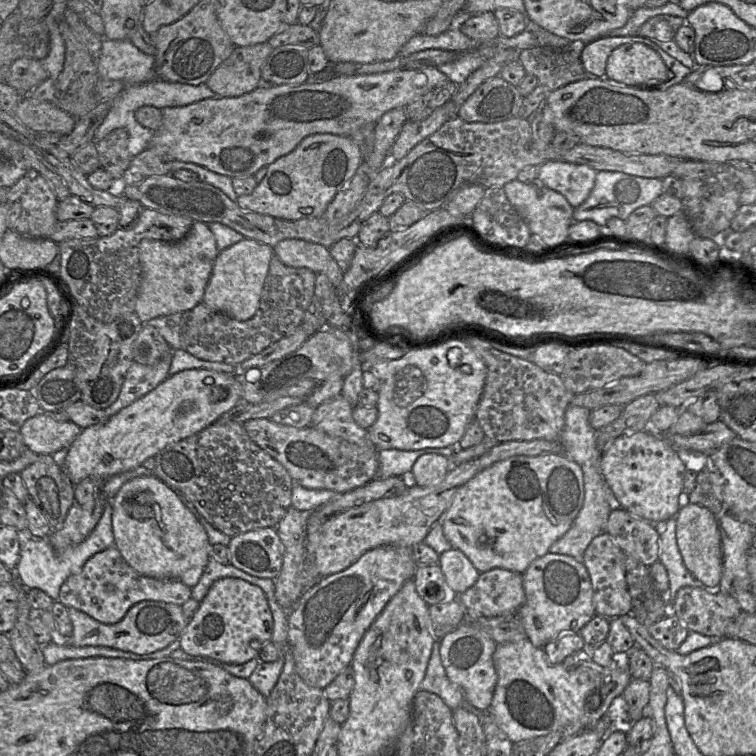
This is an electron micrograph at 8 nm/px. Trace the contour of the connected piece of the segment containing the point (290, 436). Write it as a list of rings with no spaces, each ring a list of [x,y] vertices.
[[[256,418],[243,423],[250,439],[278,461],[293,482],[307,489],[325,489],[346,493],[378,477],[377,449],[362,447],[331,437],[313,427],[295,428],[274,423],[270,418]]]

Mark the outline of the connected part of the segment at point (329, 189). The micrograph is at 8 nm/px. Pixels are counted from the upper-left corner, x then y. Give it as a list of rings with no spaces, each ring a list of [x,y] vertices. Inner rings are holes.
[[[312,134],[305,137],[290,153],[276,159],[267,166],[267,173],[257,185],[252,194],[240,196],[237,204],[243,210],[258,214],[269,215],[274,218],[297,221],[319,218],[335,195],[359,170],[362,155],[358,146],[350,137],[334,134]]]

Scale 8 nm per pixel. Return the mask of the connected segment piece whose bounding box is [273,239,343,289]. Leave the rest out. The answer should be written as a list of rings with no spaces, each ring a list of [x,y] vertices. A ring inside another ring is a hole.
[[[285,239],[273,247],[274,255],[285,265],[308,268],[316,274],[325,274],[337,289],[343,272],[331,256],[329,248],[301,239]]]

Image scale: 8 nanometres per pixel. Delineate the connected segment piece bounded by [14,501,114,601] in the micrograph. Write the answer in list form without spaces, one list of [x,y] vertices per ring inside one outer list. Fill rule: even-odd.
[[[111,501],[105,505],[99,521],[89,536],[64,552],[56,552],[47,538],[35,537],[28,530],[19,531],[19,542],[20,557],[14,569],[15,581],[19,581],[26,589],[38,588],[56,601],[62,584],[69,576],[79,573],[94,554],[114,546]]]

